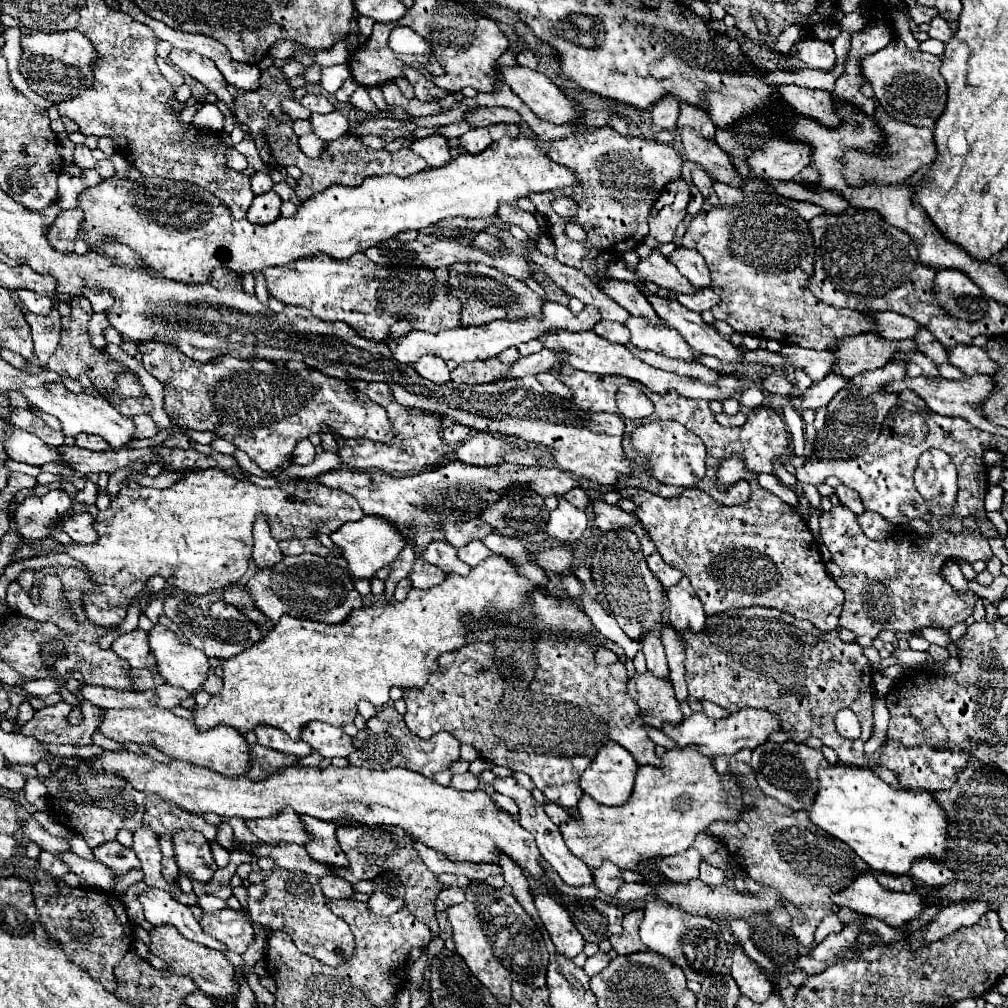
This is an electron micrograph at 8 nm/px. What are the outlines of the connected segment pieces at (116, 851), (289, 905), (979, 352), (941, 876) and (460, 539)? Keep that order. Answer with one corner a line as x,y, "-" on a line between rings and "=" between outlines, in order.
105,842
103,846
95,846
93,854
99,862
103,862
111,870
115,870
119,876
123,876
131,868
141,866
135,852
131,848
119,844
119,842
=
279,866
273,868
265,882
249,886
247,912
255,924
261,924
269,930
285,930
303,954
309,954
327,966
343,964
355,950
355,938
349,930
349,924
325,906
319,878
311,878
311,874
283,870
=
959,344
951,350
947,350
947,354
949,354
949,362
953,366
961,368
967,376
973,376
973,374
991,374
993,376
999,372
997,362
991,362
985,348
=
921,858
911,866
911,876
923,882
925,886
943,886
953,882
953,872
941,864
941,862
931,862
931,858
=
479,516
473,518
473,520
467,520
467,522
451,522
451,520
445,520
441,522
441,530
445,534
445,540
455,546
455,548
461,548
465,544
469,544
471,540
481,540
485,538
493,528
487,526
487,522
483,522

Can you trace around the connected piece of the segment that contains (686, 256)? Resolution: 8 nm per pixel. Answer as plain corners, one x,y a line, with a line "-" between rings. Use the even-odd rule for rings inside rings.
677,248
669,262
677,266
677,270
693,284
693,286
711,286
711,272
707,270
705,258
689,248

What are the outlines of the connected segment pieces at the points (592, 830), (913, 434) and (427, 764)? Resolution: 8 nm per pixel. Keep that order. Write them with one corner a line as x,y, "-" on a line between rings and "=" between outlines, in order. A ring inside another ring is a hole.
695,746
671,748
665,754
661,754
659,758
661,758
659,766
651,766
651,764
639,766
635,788
633,788
629,802
611,808
611,806
603,806
603,804
595,802
591,796
583,794
583,798
577,804
579,820
561,824
561,834
565,838
567,848
577,858
581,858
589,868
597,868
603,860
611,860
619,868
633,870
633,868
637,868
639,862
653,860
655,856
679,854
687,848
691,848
695,836
715,822
737,822
739,820
739,814
745,810
743,800
741,800
743,790
735,776
717,774
713,758
699,754
699,750
=
903,390
899,394
897,404
887,414
881,434
859,458
851,460
807,460
803,468
795,472
799,484
795,484
797,494
801,494
801,484
821,484
827,476
837,476
845,486
857,490
861,494
865,510
877,512
885,516
893,524
907,524
913,518
921,518
926,522
931,520
931,513
927,512
927,506
913,484
913,472
919,460
919,454
923,454
929,448
941,448
947,452
957,466
959,474
959,502
951,512
951,529
953,534
962,532
962,519
965,516
975,518
979,532
987,538
999,536
993,522
989,522
983,498
987,492
987,466
983,464
983,452
985,446
985,432
973,428
963,418
947,418
939,416
933,410
927,408
923,398
913,394
911,390
=
395,708
379,710
367,722
367,728
357,732
357,736
353,738
353,746
355,746
355,750
347,756
351,766
383,770
383,768
391,768
391,762
395,762
397,766
415,770
427,778
433,778
437,772
447,770
455,760
459,760
459,742
455,736
451,736
447,732
439,732
439,734
433,734
431,738
423,740
423,738
411,734
411,730
407,730
403,716
397,714

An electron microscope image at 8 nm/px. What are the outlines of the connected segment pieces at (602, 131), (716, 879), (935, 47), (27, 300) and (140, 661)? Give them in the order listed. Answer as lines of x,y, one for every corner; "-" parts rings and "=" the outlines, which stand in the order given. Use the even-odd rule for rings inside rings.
609,126
603,128
593,128
587,134
575,134
575,136
567,136
561,140
555,140
549,148
549,158
569,166
579,178
581,182
589,182
583,186
581,194
579,194
579,212
575,222
587,232
587,238
583,242
571,242
565,236
565,226
567,222
571,222
569,218
561,218
553,212
551,208
551,200
555,200
557,196
571,196
575,200
575,188
557,188
551,192
543,192
543,194
531,194
529,198
535,202
537,210
547,218
549,222
549,234
555,242
557,248
557,260
561,264
573,266
577,270
583,270
587,276
597,274
601,270
605,270
605,266
609,262
617,262
621,258
621,254
629,248
635,248
637,244
641,244
645,240
645,236
649,234
649,224
647,224
647,214
651,204
657,200
659,192
663,190
663,186
671,180
677,180
681,176
681,156
679,152
671,146
671,144
663,144
663,142
655,142
655,140
645,140
645,138
635,138
635,136
621,136
619,132
615,132
=
705,860
701,862
701,872
699,872
699,878
701,878
707,886
721,886
721,884
725,882
723,870
709,866
=
929,38
927,42
921,42
921,46
919,46
919,50
921,52
929,52
929,54
933,54
933,56
943,56
943,52
945,52
945,44
943,42
939,42
939,40
933,40
933,38
=
19,290
19,300
25,304
25,308
33,314
49,314
51,312
51,298
45,294
35,294
31,290
=
133,630
127,634
121,634
115,642
113,642
113,650
119,654
119,658
127,660
131,668
153,668
155,666
155,658
149,650
149,642
147,642
147,632
143,630

